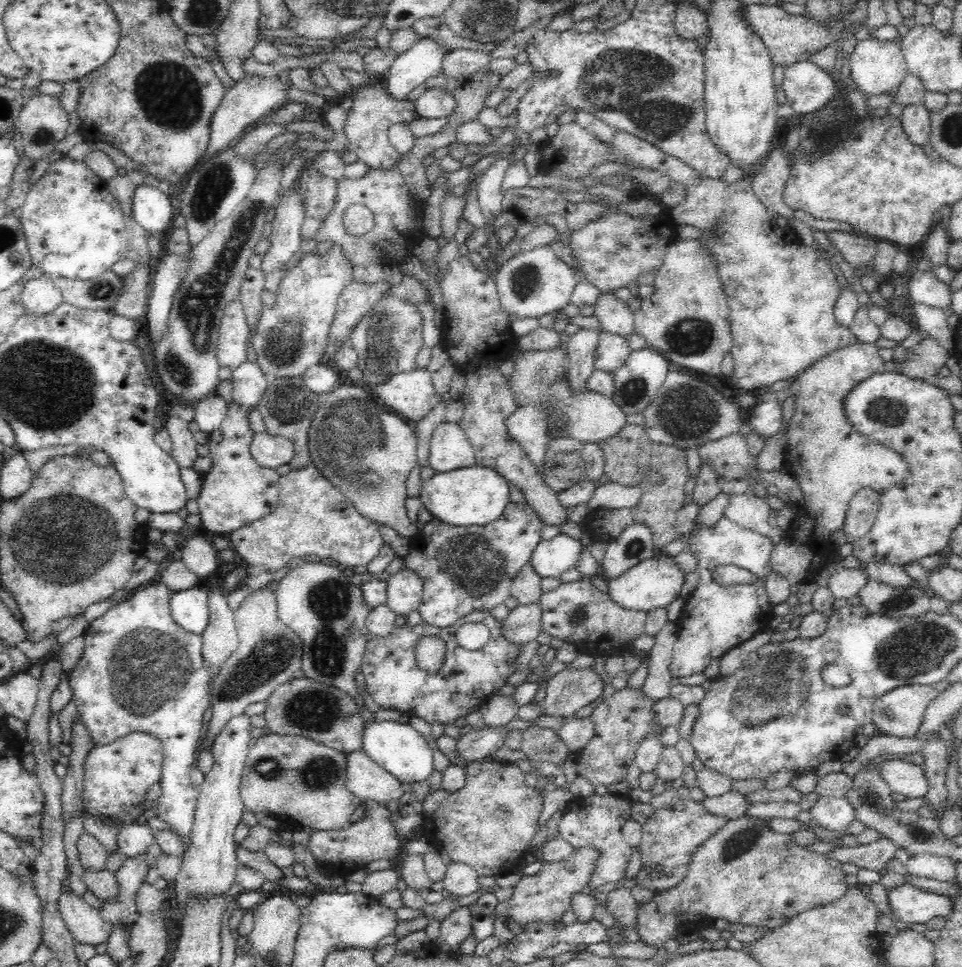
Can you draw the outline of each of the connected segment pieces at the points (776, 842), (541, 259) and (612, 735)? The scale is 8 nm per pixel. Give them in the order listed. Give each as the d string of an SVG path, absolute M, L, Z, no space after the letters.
M744 813L729 821L714 833L694 852L686 876L674 888L655 892L654 900L640 904L637 911L638 926L642 943L663 948L668 940L676 939L682 930L680 912L699 914L705 919L726 919L729 923L762 926L774 930L793 920L798 914L818 906L828 905L846 894L848 884L844 880L842 863L832 857L826 857L806 845L794 841L792 833L774 832L769 818L758 818Z
M538 246L528 252L512 256L502 264L496 274L495 283L500 306L509 316L516 318L540 318L564 308L569 302L578 274L572 267L556 257L550 246Z
M627 686L621 690L610 690L604 700L592 710L589 717L594 723L594 736L576 754L579 774L590 784L608 786L626 780L638 744L650 734L661 736L665 727L653 720L651 711L654 702L654 699L644 695L642 689Z

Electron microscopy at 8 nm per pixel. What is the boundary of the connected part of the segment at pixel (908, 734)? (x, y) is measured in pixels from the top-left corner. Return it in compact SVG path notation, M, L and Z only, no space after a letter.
M910 684L879 696L873 708L873 723L878 733L912 739L938 693L933 685Z

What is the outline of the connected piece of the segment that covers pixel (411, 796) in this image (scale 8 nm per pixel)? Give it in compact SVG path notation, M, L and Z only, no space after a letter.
M433 769L430 776L422 782L404 782L402 784L404 794L399 798L398 813L400 816L423 813L422 802L424 802L424 798L431 792L442 788L441 776L440 771Z

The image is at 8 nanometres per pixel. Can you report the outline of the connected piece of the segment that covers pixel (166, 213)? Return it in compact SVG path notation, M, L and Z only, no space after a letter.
M138 185L132 198L132 217L148 233L166 230L172 224L174 210L168 193L154 186Z

